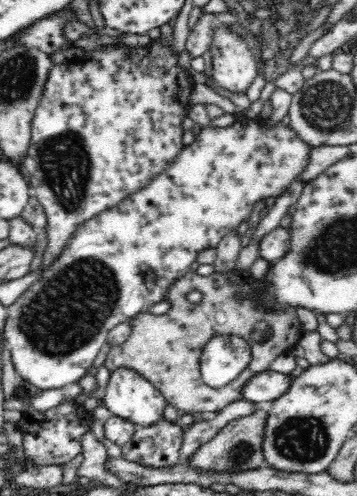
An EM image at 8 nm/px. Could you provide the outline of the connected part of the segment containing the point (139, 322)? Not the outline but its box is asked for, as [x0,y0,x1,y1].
[105,271,303,413]

